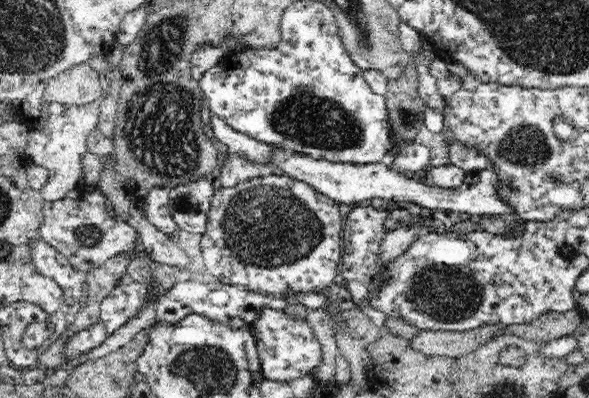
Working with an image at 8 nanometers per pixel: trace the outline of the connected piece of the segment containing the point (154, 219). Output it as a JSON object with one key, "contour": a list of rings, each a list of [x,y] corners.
{"contour":[[[151,189],[141,201],[144,202],[143,214],[148,221],[165,235],[174,237],[178,224],[170,214],[169,189]]]}

